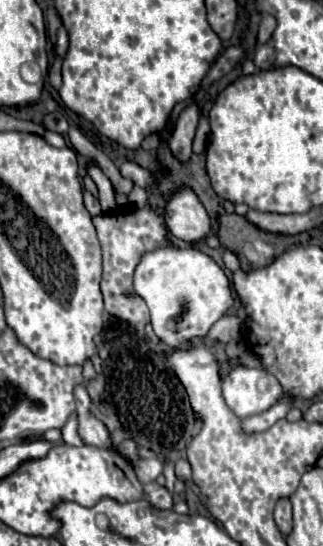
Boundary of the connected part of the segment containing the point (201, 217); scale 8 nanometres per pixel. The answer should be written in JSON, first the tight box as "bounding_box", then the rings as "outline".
{"bounding_box":[165,188,213,242],"outline":[[[189,188],[177,190],[177,194],[167,200],[165,218],[171,236],[185,242],[205,240],[213,230],[213,220],[209,212]]]}

